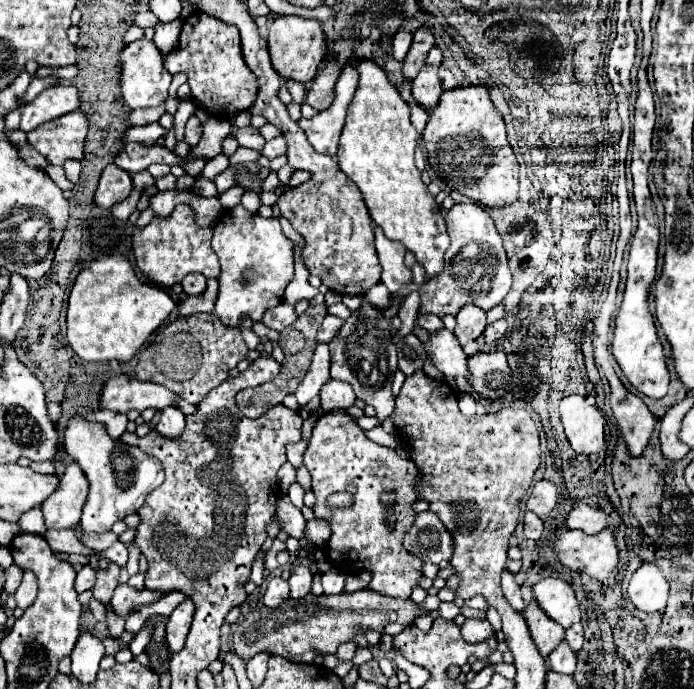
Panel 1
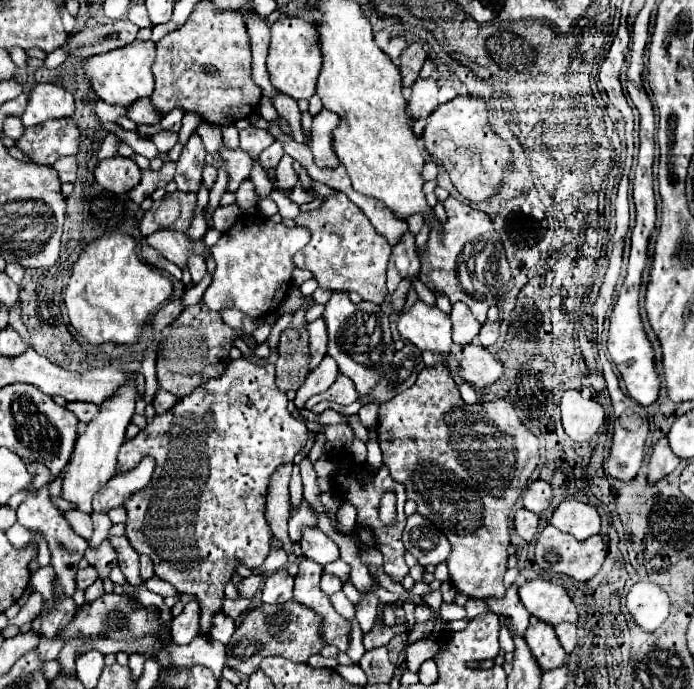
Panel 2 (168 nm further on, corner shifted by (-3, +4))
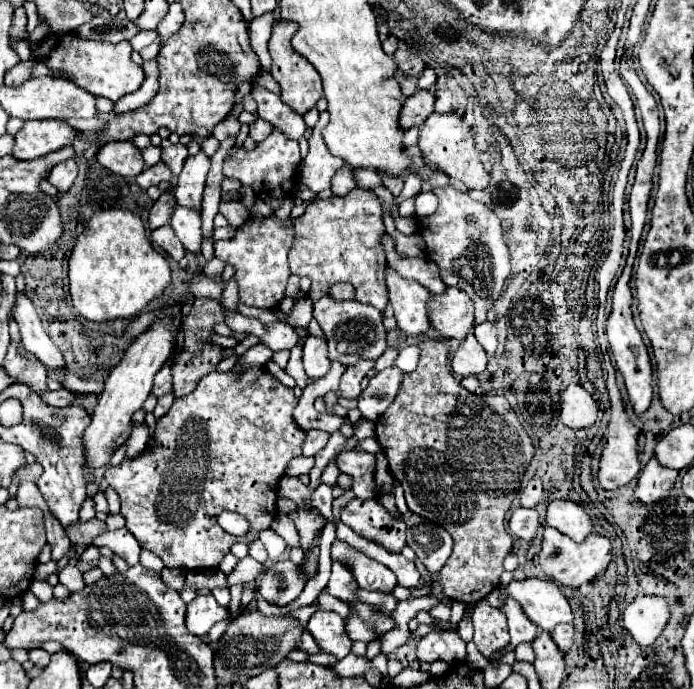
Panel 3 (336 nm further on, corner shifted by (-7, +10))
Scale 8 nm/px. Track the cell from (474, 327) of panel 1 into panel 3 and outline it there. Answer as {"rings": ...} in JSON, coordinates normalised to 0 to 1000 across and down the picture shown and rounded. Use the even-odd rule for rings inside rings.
{"rings":[[[644,418],[635,430],[621,430],[621,470],[641,488],[670,493],[682,479],[682,438],[664,418]]]}

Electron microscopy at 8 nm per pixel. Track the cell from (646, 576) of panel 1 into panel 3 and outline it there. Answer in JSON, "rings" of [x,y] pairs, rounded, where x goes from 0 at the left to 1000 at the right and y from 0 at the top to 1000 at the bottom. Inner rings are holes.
{"rings":[[[927,862],[915,865],[898,888],[898,906],[909,917],[912,929],[932,940],[944,932],[964,900],[964,877],[955,865]]]}

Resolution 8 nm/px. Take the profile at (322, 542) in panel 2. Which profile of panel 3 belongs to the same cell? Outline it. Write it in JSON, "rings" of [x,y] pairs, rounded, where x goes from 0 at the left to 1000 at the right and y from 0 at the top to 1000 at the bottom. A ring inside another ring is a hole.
{"rings":[[[483,784],[477,790],[477,813],[486,813],[486,810],[491,810],[491,816],[497,816],[503,827],[509,827],[509,836],[517,853],[523,856],[543,856],[543,859],[561,862],[572,851],[572,839],[558,821],[535,813],[532,807],[506,795],[494,784]]]}

